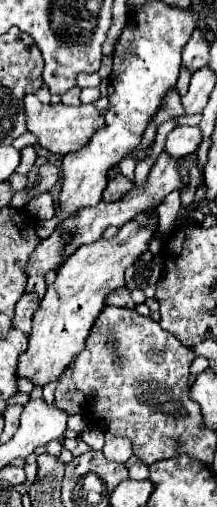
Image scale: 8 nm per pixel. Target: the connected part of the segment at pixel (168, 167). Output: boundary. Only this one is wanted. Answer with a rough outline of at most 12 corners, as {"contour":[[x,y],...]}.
{"contour":[[157,157],[145,185],[123,199],[79,209],[65,257],[97,241],[109,225],[125,225],[181,187],[177,165]]}

